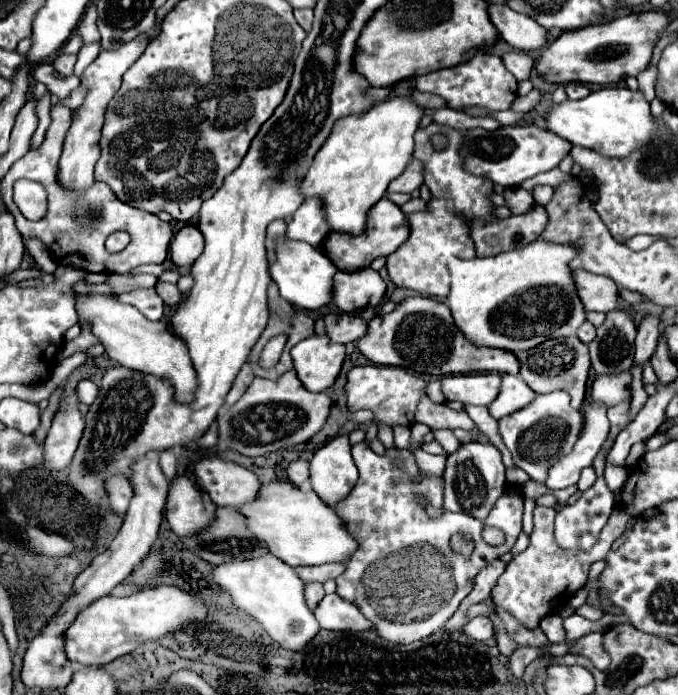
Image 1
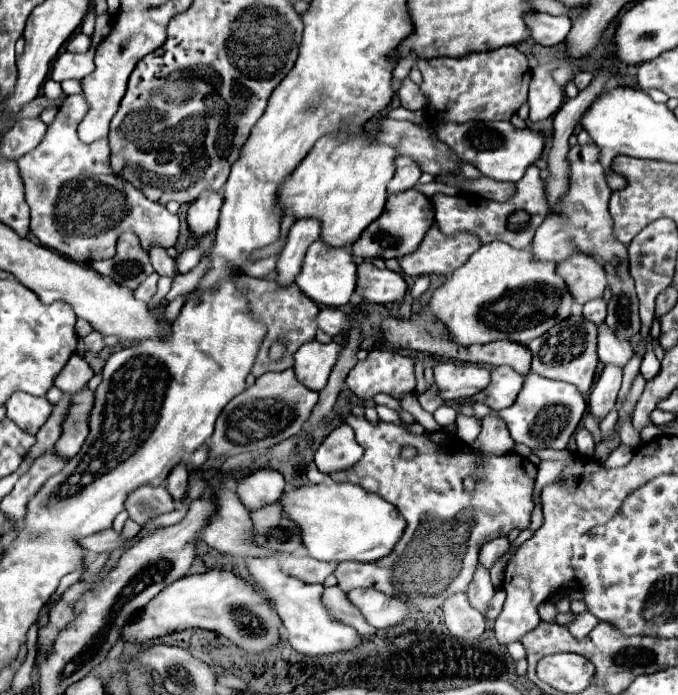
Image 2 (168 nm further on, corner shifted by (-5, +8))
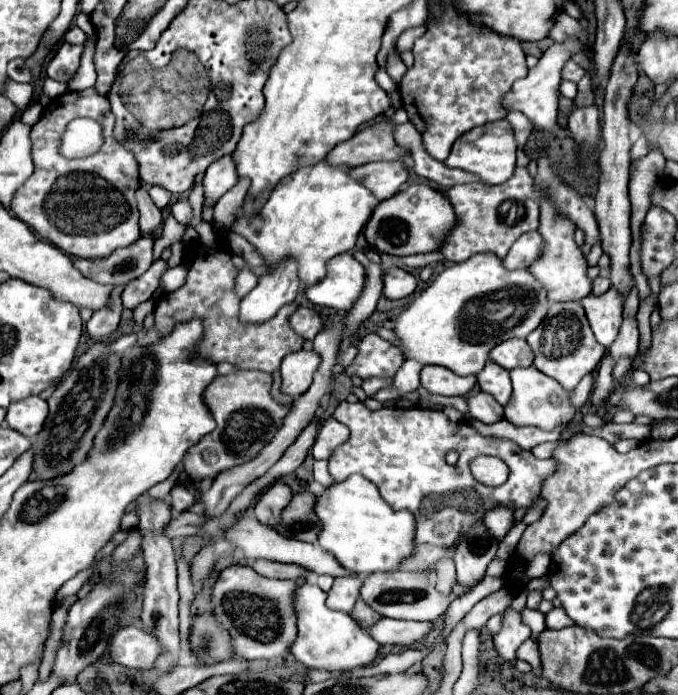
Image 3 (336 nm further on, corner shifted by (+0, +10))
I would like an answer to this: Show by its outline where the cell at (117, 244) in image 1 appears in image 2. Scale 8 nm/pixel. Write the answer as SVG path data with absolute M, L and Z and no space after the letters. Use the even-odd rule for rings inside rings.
M124 232L124 236L118 238L118 248L112 258L90 262L90 266L98 274L112 278L116 284L124 284L130 290L138 288L140 282L154 272L148 260L148 252L142 250L132 232Z

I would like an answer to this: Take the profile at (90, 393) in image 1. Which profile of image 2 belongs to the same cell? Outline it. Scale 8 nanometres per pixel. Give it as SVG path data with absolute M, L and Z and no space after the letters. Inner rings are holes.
M74 354L72 360L66 364L66 368L56 378L56 386L62 392L70 392L72 394L72 392L78 392L80 388L84 388L92 376L94 376L94 372L86 364L86 360L82 356Z

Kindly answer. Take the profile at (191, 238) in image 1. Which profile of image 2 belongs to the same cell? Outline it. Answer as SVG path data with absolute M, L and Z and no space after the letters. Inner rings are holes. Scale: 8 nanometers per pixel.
M202 192L196 202L190 204L188 208L188 226L194 238L200 238L208 234L210 230L216 228L218 224L218 214L220 214L220 204L224 202L222 192Z

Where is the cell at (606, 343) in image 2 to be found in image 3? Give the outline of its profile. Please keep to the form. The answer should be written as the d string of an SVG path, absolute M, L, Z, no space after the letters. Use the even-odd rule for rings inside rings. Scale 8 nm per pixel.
M609 288L603 296L585 296L581 300L585 312L587 312L587 320L591 324L591 330L597 338L597 342L605 348L611 346L611 342L615 342L617 334L619 334L619 326L623 322L621 312L623 312L623 304L621 298L617 294L615 288Z

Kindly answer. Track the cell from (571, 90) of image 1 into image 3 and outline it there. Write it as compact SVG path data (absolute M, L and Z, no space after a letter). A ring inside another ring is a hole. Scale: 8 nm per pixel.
M569 60L563 66L563 80L571 80L571 82L579 82L585 76L585 70L581 66L577 66L573 60Z

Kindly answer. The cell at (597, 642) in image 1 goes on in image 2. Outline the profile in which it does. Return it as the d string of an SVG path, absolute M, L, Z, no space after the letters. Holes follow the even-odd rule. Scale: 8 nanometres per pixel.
M582 612L582 614L574 614L574 620L568 626L568 632L576 638L584 638L594 626L598 624L598 620L590 614L590 612Z

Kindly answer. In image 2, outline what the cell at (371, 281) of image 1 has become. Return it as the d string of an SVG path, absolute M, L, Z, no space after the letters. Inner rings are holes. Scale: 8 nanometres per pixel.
M362 262L358 266L358 286L356 292L364 296L368 302L402 302L406 296L406 280L402 274L392 272L388 268L378 270L370 262Z

